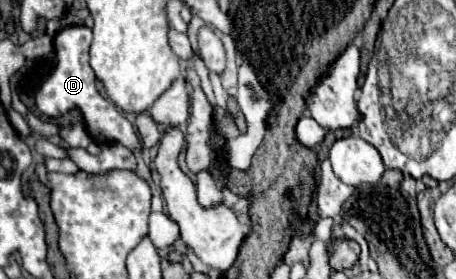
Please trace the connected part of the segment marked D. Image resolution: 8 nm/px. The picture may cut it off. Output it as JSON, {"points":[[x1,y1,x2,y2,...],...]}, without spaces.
{"points":[[84,25,66,27,54,37,54,49,56,49,58,65,56,65,54,73,38,89,36,107,38,107,40,113,44,113,48,117,60,117,66,111,78,107,82,111,82,115,84,115,84,123,88,127,88,133,92,135,94,141,98,141,98,143,118,141,118,143,126,145,128,149,138,149,140,139,136,135,136,129,116,109,116,105,112,101,104,99,100,95,100,91,96,89,96,75,94,75,94,71,92,71,92,67,88,63,90,43,92,43,92,31]]}

